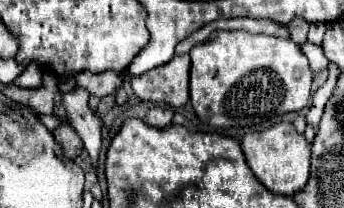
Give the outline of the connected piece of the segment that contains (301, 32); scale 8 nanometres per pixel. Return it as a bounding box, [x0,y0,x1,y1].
[289,18,311,47]

